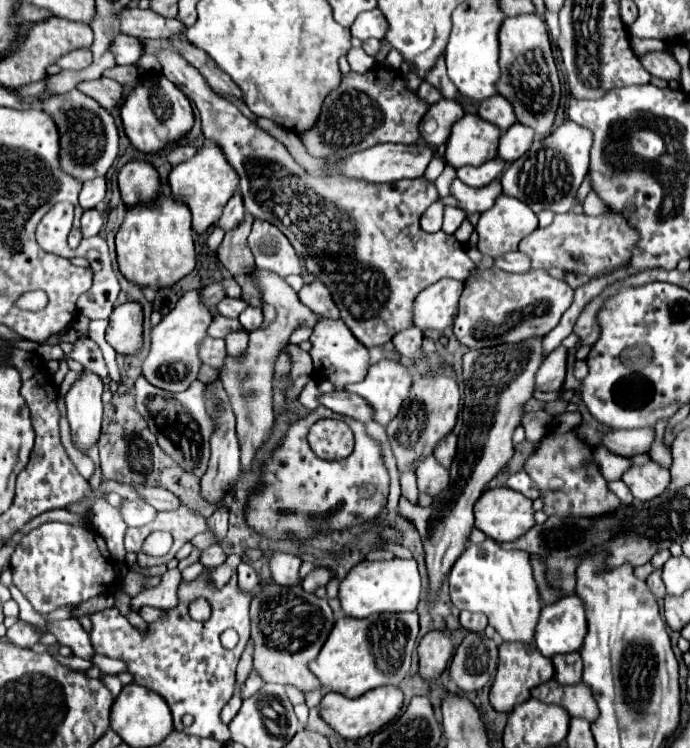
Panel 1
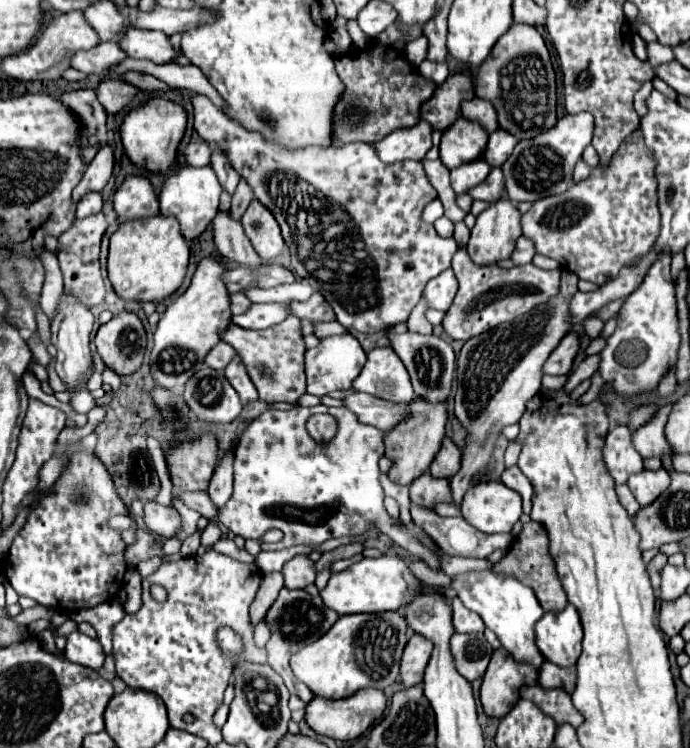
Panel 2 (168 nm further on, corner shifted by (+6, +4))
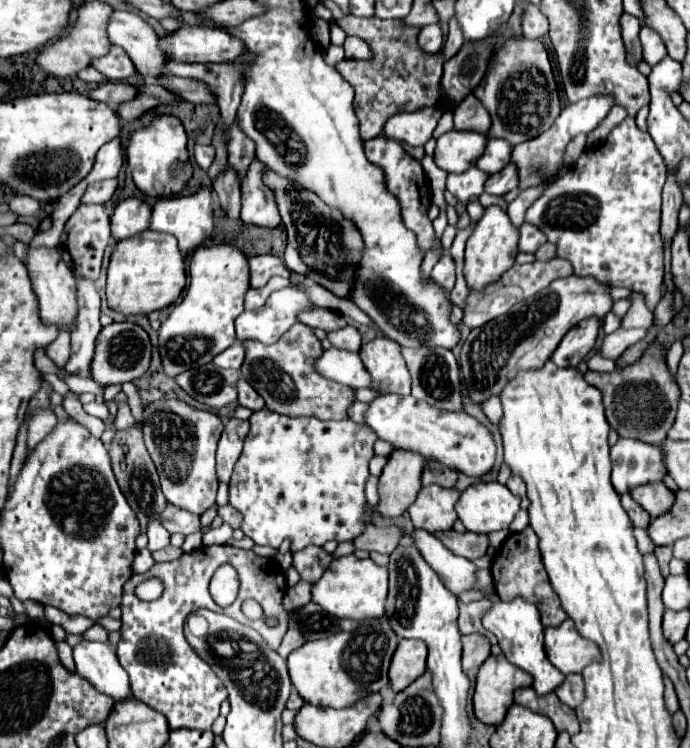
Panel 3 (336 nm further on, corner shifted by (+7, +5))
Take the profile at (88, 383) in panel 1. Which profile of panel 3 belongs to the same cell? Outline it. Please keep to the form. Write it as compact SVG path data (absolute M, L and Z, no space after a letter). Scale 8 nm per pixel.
M31 248L27 256L27 270L33 284L33 292L39 300L39 314L41 322L47 326L65 328L67 332L73 332L75 320L77 320L77 284L73 272L65 266L57 250L49 248Z

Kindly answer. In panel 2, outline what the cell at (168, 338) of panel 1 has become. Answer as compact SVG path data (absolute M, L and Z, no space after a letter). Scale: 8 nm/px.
M214 257L200 259L190 287L184 295L176 297L154 331L154 349L150 353L152 375L156 383L170 391L182 391L184 383L194 375L196 365L204 363L206 353L222 339L222 333L232 323L230 293L222 285L222 273L226 267Z

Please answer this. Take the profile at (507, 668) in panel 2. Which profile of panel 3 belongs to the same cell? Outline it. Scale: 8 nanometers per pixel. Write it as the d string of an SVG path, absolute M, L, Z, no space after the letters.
M503 654L489 656L477 674L473 694L475 716L483 724L501 724L509 706L513 704L515 688L531 686L531 682L531 676L521 668L509 664Z

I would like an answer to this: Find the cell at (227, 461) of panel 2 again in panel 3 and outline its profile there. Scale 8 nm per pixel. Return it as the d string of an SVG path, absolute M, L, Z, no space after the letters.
M231 418L225 422L225 430L221 434L219 448L217 448L217 480L219 482L225 482L225 484L229 482L233 466L241 454L247 432L249 432L247 420Z

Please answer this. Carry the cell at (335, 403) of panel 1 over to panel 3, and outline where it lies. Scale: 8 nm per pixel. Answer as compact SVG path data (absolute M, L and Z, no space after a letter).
M377 396L365 410L365 424L371 426L381 440L391 442L393 448L417 452L423 458L437 460L467 476L483 476L495 462L495 442L483 424L465 412L437 410L413 396Z

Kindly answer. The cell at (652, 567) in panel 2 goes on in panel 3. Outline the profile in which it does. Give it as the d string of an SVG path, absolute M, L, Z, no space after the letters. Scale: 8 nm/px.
M657 546L657 548L655 548L655 556L657 556L657 560L659 560L661 574L663 574L663 576L669 576L669 560L673 558L671 546Z

